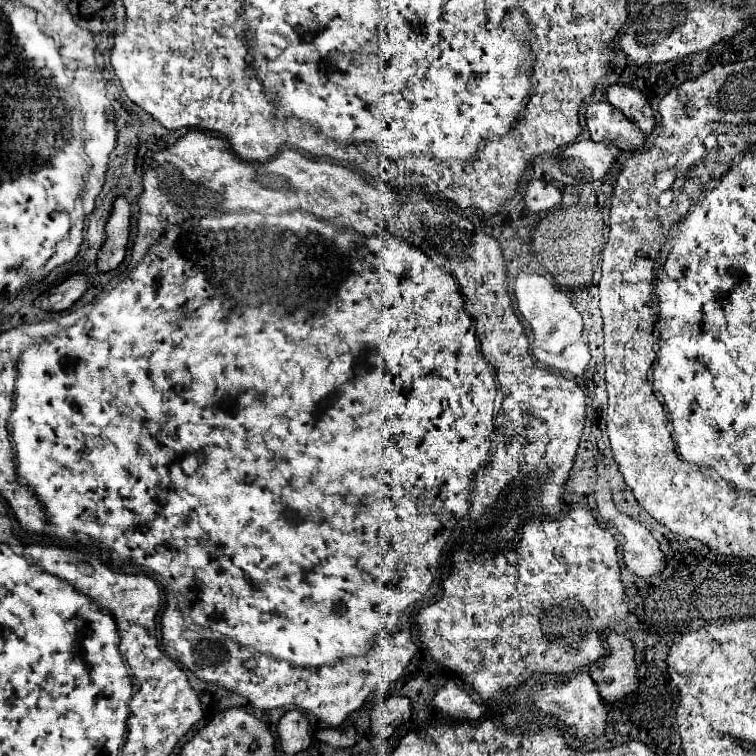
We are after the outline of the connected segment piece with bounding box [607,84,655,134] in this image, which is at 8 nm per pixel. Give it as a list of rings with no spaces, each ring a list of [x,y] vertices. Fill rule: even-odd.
[[[609,86],[607,88],[607,102],[619,108],[631,122],[635,122],[645,134],[655,128],[655,116],[649,106],[649,100],[643,92],[629,88],[629,86]]]

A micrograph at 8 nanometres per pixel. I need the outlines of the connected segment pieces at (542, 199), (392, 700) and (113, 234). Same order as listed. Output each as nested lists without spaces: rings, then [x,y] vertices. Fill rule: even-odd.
[[[533,180],[525,192],[525,204],[531,212],[541,212],[561,202],[561,190],[545,180]]]
[[[388,696],[376,704],[370,712],[370,732],[373,736],[386,740],[395,729],[411,718],[411,706],[407,696]]]
[[[117,198],[105,228],[107,240],[97,256],[97,270],[101,274],[115,270],[125,258],[127,244],[129,244],[129,216],[131,216],[129,202],[125,198]]]

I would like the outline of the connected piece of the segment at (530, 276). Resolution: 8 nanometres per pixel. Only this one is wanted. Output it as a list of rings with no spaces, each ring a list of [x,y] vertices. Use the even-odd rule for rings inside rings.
[[[519,272],[513,286],[515,286],[513,290],[517,298],[517,308],[523,314],[523,318],[531,324],[533,338],[543,350],[557,354],[559,350],[563,350],[563,346],[569,346],[571,342],[577,342],[581,338],[585,326],[581,314],[577,312],[573,302],[551,280],[535,272]]]

